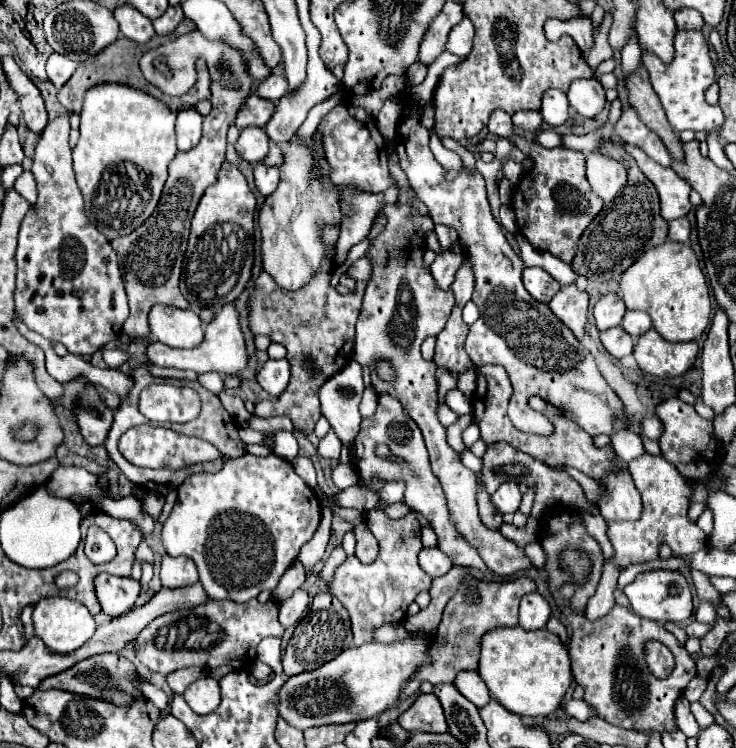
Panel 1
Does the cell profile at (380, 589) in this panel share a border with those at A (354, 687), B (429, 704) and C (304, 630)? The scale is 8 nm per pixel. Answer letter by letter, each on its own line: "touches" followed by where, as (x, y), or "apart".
A: touches (363, 644)
B: apart
C: touches (347, 613)

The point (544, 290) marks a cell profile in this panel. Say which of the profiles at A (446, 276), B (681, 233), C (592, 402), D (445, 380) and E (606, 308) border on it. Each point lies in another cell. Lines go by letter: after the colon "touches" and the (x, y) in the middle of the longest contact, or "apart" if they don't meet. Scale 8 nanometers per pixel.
A: apart
B: apart
C: touches (528, 291)
D: apart
E: apart

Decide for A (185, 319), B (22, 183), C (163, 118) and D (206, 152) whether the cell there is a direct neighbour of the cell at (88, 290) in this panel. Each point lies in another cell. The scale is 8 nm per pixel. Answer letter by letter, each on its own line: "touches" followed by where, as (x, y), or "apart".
A: apart
B: touches (35, 185)
C: touches (83, 201)
D: touches (123, 283)

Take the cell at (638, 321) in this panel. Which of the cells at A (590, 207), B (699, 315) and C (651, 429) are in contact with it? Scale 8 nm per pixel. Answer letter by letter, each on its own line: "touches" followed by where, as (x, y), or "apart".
A: apart
B: touches (643, 311)
C: apart

